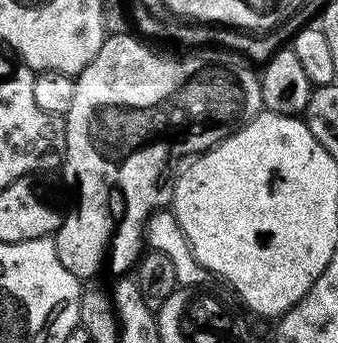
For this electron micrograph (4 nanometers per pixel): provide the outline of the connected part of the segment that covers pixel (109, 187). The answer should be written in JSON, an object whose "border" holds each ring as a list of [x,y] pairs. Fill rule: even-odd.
{"border":[[[106,35],[101,43],[99,54],[87,62],[87,66],[75,77],[75,99],[71,102],[71,110],[63,118],[65,121],[65,151],[63,153],[63,169],[65,180],[73,187],[73,196],[77,205],[73,212],[65,212],[61,226],[55,233],[55,243],[59,262],[71,270],[78,278],[97,278],[104,270],[105,264],[114,272],[114,277],[121,278],[126,275],[129,267],[136,265],[142,259],[143,241],[145,238],[145,224],[154,212],[160,212],[172,201],[174,181],[168,180],[169,167],[176,160],[180,162],[196,158],[202,152],[210,152],[217,144],[223,143],[231,134],[235,134],[245,124],[249,124],[262,111],[261,103],[261,77],[256,71],[252,72],[250,65],[236,52],[228,52],[225,48],[204,47],[186,51],[186,56],[168,56],[165,52],[156,52],[144,39],[133,36]]]}

